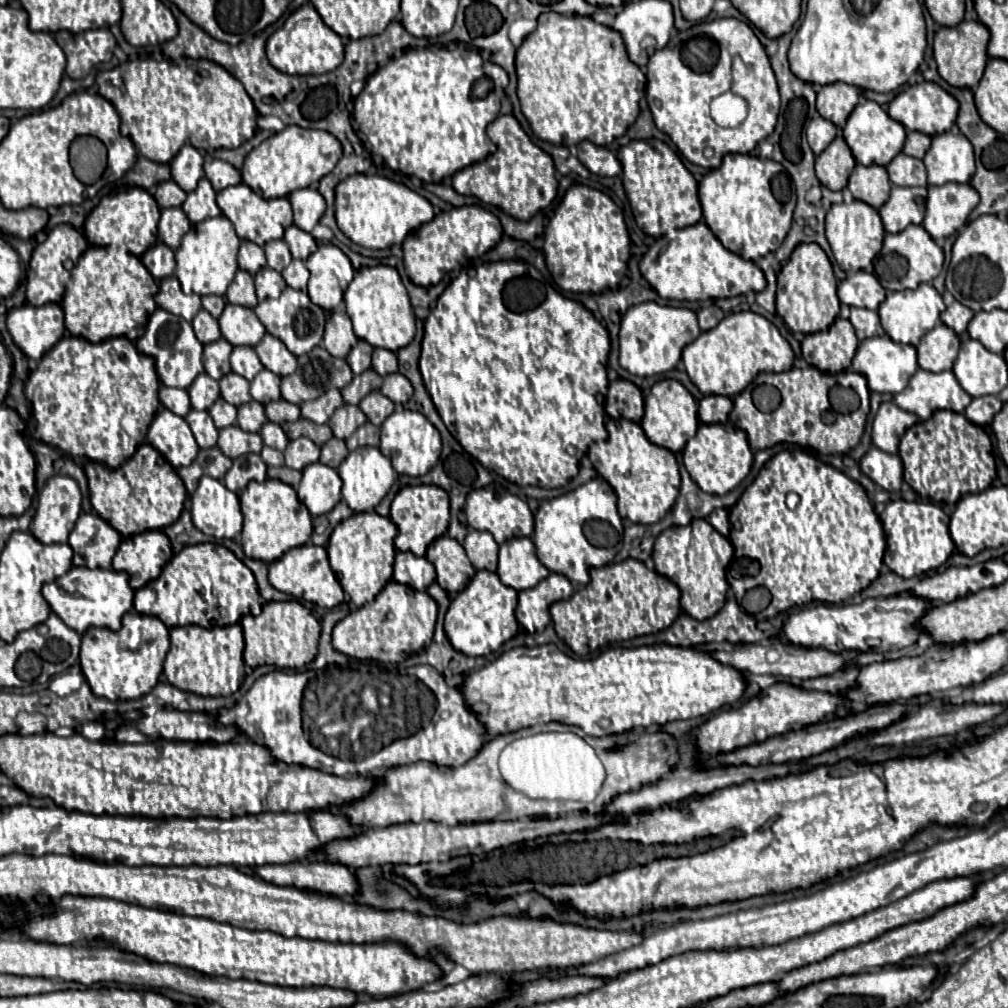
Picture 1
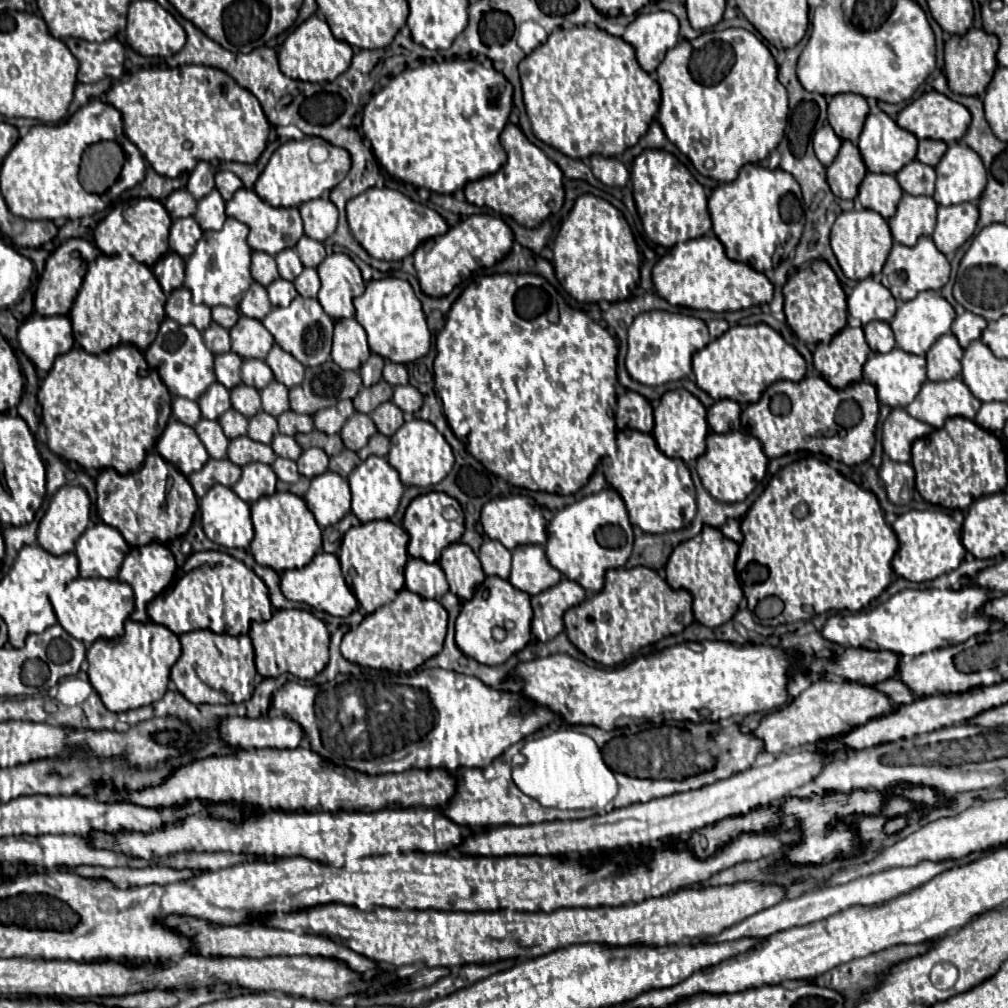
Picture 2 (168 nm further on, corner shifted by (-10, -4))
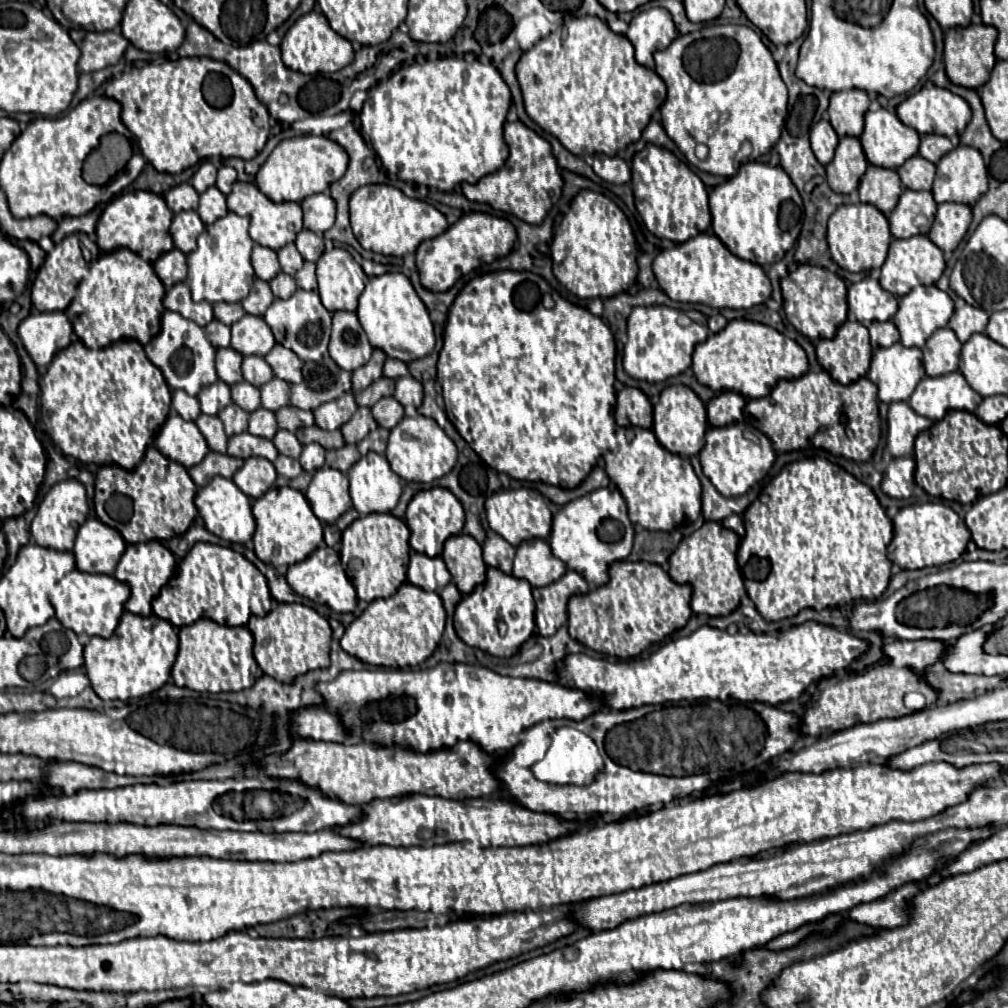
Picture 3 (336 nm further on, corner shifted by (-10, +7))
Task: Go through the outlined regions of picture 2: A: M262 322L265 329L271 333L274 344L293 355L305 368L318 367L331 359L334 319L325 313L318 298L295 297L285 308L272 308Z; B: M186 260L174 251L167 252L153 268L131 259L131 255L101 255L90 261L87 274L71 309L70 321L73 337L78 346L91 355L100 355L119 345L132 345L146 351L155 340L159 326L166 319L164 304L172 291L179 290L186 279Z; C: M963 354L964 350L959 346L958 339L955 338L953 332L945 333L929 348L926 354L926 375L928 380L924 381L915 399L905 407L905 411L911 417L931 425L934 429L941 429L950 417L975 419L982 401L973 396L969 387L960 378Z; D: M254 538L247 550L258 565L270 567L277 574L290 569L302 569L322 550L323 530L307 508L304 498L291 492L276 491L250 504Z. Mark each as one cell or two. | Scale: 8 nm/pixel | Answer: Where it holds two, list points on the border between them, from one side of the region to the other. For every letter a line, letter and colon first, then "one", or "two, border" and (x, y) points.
A: one
B: two, border (152, 268), (151, 272), (167, 296)
C: two, border (959, 377), (955, 376), (947, 380), (928, 380)
D: one

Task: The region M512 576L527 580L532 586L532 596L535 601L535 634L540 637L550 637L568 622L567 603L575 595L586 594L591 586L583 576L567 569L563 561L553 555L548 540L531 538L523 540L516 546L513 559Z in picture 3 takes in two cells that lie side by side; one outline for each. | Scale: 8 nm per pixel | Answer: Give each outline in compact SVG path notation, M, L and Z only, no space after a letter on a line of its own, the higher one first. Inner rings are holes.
M531 538L516 546L512 576L527 580L532 587L548 586L566 570L564 562L553 555L548 540Z
M568 569L559 580L548 586L532 587L535 601L535 634L550 637L568 622L567 603L575 595L586 594L591 586L583 576Z

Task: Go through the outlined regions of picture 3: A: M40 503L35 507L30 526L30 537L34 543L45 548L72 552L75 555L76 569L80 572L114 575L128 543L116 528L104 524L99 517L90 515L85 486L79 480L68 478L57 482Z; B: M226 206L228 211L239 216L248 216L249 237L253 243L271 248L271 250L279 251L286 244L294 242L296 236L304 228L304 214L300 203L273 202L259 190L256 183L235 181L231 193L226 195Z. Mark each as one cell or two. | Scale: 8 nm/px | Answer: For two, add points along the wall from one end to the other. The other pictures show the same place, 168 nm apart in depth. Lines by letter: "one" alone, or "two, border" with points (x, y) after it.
A: two, border (89, 514), (76, 532), (72, 551)
B: one

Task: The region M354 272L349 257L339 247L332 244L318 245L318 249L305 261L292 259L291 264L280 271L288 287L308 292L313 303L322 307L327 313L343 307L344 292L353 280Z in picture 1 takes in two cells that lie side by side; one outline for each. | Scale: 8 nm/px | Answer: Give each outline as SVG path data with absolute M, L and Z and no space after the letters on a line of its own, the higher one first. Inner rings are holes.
M332 244L318 245L305 260L309 270L308 294L313 303L327 313L343 307L344 292L353 280L353 265L349 257Z
M292 259L291 264L280 271L288 287L308 292L309 270L302 259Z

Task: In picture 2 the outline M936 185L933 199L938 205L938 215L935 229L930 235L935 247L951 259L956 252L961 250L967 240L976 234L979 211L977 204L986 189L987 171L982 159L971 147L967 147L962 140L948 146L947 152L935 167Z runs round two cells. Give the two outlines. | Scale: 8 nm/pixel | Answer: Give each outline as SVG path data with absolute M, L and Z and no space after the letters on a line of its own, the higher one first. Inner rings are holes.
M962 140L948 146L947 152L939 160L935 167L936 185L933 192L933 199L938 206L951 206L960 203L978 204L983 190L986 189L987 171L982 159L971 147L967 147Z
M974 203L938 206L935 229L930 235L935 247L951 259L976 234L979 211Z

